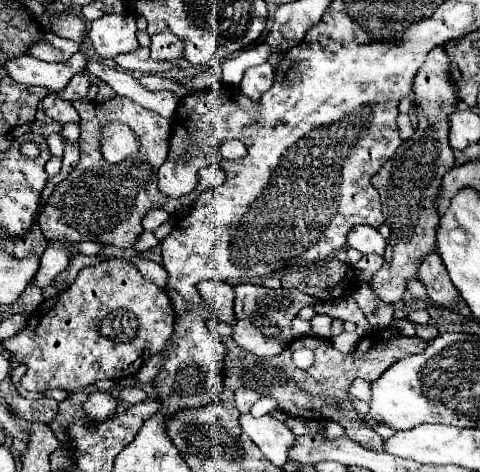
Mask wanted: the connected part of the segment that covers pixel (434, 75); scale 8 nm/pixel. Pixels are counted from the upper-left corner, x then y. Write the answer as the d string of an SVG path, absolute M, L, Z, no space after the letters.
M442 46L434 48L428 54L424 66L414 78L418 128L414 136L400 146L394 158L386 160L382 168L372 176L372 186L382 198L382 214L386 216L386 224L392 230L390 238L404 240L386 248L388 254L384 266L368 282L374 294L386 304L394 304L404 298L406 280L416 278L418 262L422 260L422 256L436 250L436 226L440 220L436 200L442 186L442 178L450 168L454 168L456 160L448 144L448 114L456 110L458 96L454 94L454 86L450 86L448 66L450 60L446 58L446 50Z

